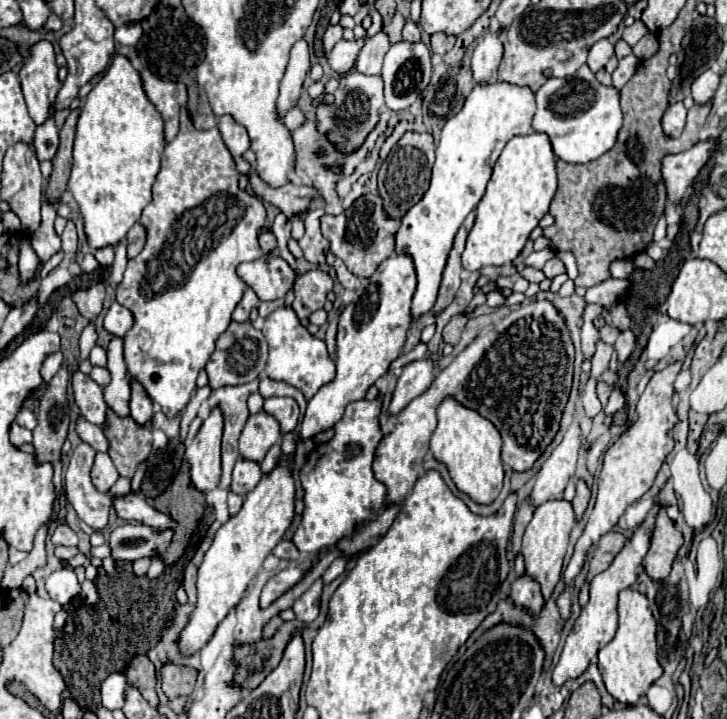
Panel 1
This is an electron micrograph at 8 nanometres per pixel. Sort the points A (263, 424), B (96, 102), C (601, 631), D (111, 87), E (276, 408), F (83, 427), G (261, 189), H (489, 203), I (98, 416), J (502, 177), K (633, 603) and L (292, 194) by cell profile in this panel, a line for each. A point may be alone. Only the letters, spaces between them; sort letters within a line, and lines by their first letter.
A
B D
C
E
F
G L
H J
I
K

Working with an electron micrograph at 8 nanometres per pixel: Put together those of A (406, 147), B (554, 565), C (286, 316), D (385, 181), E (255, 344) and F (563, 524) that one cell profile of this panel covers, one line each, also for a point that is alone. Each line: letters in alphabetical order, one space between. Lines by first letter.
A D
B F
C
E

